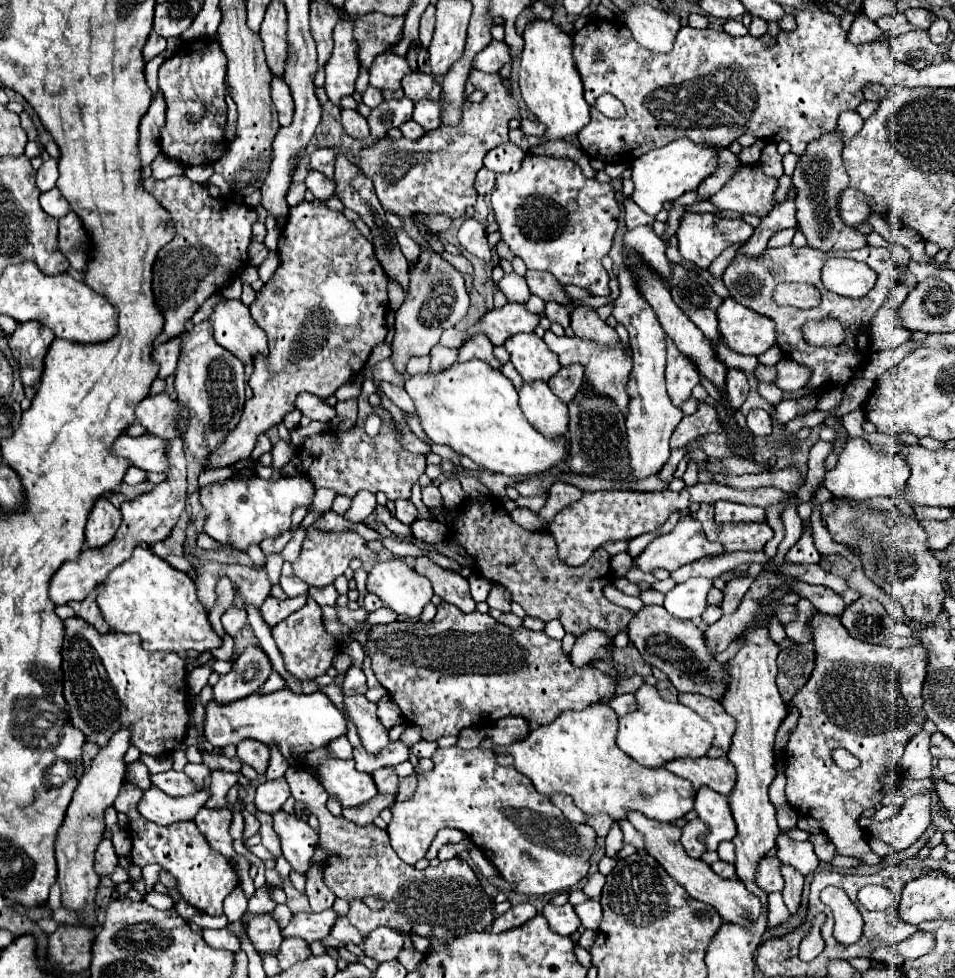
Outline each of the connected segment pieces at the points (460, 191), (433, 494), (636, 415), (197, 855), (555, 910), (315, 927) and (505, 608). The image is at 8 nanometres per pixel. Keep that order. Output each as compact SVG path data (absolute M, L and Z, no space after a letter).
M472 70L470 82L474 88L484 90L486 98L480 104L466 102L458 126L440 126L426 132L418 142L386 138L362 152L360 168L374 182L376 194L386 210L398 216L412 216L416 212L446 214L450 220L458 220L476 204L476 172L482 168L482 160L492 148L508 142L508 122L510 118L518 118L520 112L516 100L508 94L498 74Z
M436 484L422 486L422 502L424 502L424 506L428 506L428 508L442 506L442 496L440 496L440 490L438 490Z
M622 266L618 274L620 295L614 300L614 318L626 326L630 334L630 348L632 348L632 372L626 386L630 396L628 404L628 418L626 418L626 432L628 432L628 452L630 452L630 466L632 476L648 478L658 474L662 464L670 456L670 436L678 422L682 420L682 410L678 410L666 392L664 382L664 368L666 368L666 332L662 330L654 310L646 300L640 298L634 274L628 266Z
M124 778L122 790L114 802L114 808L118 812L124 812L130 816L130 836L132 836L132 854L130 860L136 866L146 864L160 864L164 870L168 870L176 880L182 896L188 904L192 904L196 910L208 914L208 916L220 916L222 914L222 902L224 898L238 886L238 876L232 864L200 834L198 826L194 822L178 822L170 826L158 826L150 820L146 820L142 814L138 814L138 800L140 800L140 788L130 782L130 778Z
M546 904L544 908L544 918L548 920L550 928L562 936L570 936L574 930L578 930L580 920L578 914L574 912L572 904L564 904L564 906L554 906L554 904Z
M328 908L324 912L318 912L318 914L314 914L314 912L294 914L290 924L282 930L282 936L284 938L298 936L298 938L304 938L306 942L324 940L330 934L336 918L338 918L338 914L332 908Z
M494 586L486 598L488 606L490 608L496 608L500 612L510 612L510 602L512 602L512 596L510 592L506 592L502 586Z

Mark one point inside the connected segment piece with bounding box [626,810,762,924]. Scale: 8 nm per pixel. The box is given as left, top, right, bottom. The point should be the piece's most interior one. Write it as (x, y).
(734, 903)

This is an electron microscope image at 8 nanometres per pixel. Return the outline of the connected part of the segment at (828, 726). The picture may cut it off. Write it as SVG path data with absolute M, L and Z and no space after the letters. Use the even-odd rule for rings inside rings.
M816 612L808 626L812 630L816 666L806 686L792 698L792 704L800 712L800 718L786 744L786 800L790 806L804 810L804 816L818 820L822 832L836 846L838 854L858 858L864 866L874 866L882 858L870 850L868 834L864 828L858 826L858 820L866 808L874 808L878 802L882 802L884 792L890 790L888 774L892 774L892 768L898 766L908 740L916 736L926 722L920 694L926 676L926 650L922 648L922 644L916 644L912 648L888 648L858 642L846 632L840 618L834 614ZM900 692L906 700L906 706L902 710ZM840 746L850 750L860 760L858 768L842 770L834 764L830 754L834 748Z

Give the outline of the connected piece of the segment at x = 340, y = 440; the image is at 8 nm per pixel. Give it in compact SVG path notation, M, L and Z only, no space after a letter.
M374 408L382 418L382 430L376 438L370 438L362 426L354 426L346 432L330 430L326 434L316 434L304 442L300 448L300 458L304 460L302 474L312 480L316 488L330 488L338 494L354 498L360 490L384 492L388 500L408 500L412 486L426 470L426 456L412 454L398 444L398 434L390 428L390 416L386 410Z

